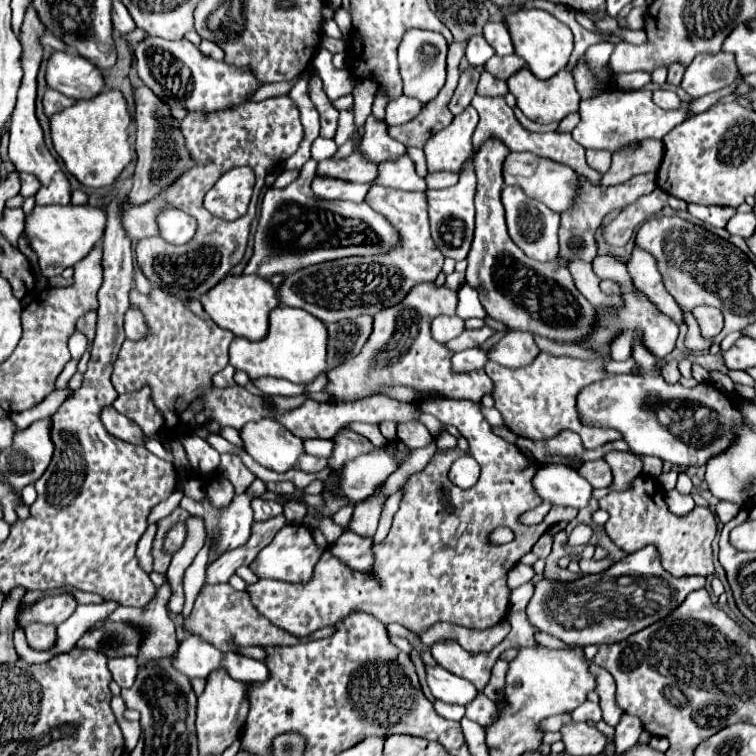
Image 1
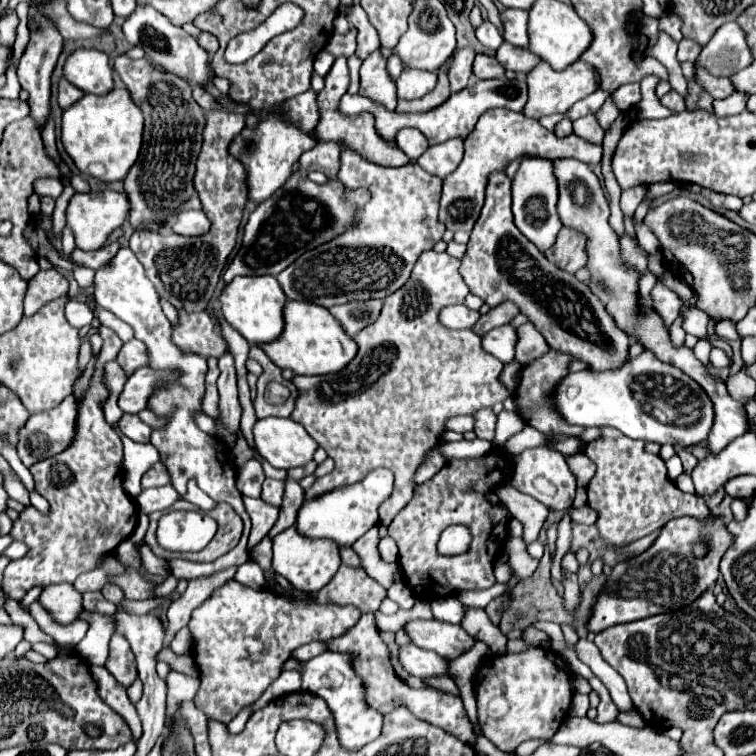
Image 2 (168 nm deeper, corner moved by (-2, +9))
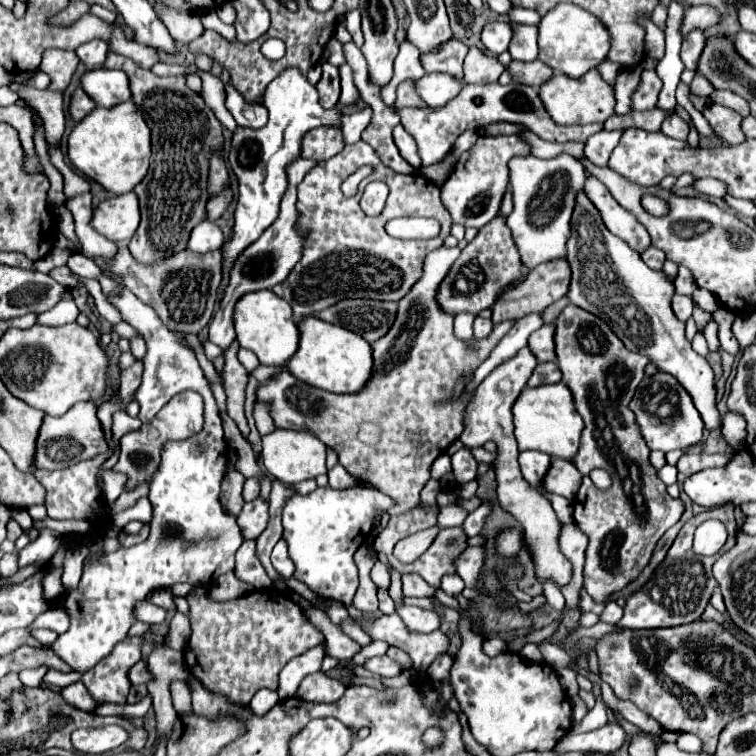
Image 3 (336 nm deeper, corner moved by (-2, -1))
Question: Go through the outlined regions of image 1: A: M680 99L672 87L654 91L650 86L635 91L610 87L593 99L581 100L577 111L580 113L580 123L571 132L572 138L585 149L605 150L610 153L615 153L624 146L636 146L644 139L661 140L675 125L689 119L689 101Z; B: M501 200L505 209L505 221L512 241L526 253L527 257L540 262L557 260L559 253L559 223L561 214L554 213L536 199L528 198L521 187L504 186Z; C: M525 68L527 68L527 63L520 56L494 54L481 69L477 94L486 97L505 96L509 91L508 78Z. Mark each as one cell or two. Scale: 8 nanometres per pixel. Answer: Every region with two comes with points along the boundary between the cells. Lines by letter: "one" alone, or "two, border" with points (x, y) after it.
A: two, border (653, 91), (652, 100), (662, 108), (677, 108), (681, 101)
B: one
C: two, border (483, 69), (493, 76), (506, 80)

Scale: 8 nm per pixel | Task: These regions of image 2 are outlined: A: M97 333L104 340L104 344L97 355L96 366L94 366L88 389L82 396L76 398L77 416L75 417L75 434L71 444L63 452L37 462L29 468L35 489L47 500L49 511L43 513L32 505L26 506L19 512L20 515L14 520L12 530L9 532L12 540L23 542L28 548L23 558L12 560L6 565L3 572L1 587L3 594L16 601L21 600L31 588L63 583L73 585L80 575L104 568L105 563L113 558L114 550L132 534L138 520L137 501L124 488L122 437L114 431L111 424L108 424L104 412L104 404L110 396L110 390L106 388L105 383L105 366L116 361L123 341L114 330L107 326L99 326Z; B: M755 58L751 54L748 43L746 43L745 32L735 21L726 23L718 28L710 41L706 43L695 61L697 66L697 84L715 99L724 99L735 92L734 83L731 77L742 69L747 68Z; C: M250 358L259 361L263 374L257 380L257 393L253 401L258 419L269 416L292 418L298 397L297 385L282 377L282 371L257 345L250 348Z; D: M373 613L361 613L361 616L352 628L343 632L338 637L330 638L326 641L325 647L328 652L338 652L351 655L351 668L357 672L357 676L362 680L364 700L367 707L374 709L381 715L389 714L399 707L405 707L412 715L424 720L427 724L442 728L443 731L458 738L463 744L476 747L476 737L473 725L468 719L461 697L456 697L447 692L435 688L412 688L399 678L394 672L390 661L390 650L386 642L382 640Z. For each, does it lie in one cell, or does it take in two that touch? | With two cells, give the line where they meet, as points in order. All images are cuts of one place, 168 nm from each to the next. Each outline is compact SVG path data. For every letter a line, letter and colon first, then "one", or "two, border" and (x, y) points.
A: one
B: two, border (697, 67), (701, 67), (716, 77), (730, 78)
C: one
D: one

